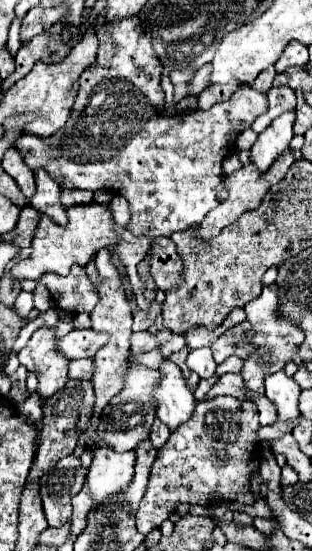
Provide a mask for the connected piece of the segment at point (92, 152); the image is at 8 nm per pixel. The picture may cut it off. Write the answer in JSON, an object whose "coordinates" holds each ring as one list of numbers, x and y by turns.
{"coordinates":[[133,16,133,18,123,18,123,20,111,20,107,24,103,24,99,30,97,30,97,38,99,38,99,54,97,54,97,62,87,68,83,74,81,74,81,88,79,88,79,94,77,94,77,100,75,100,75,106,71,110,71,116,69,116,69,122,67,126,63,126,59,130,59,138,45,138,45,140,25,140,25,138,19,138,17,140,17,150,23,154,23,160,29,164,31,170,37,170,37,168,45,168,51,178,61,186,61,190,73,190,73,188,79,188,79,190,91,190,91,192,97,192,99,188,107,188,107,190,113,190,113,192,119,192,121,196,127,198,129,202,129,212,131,212,131,220,127,224,127,230,131,230,135,236,153,236,153,238,159,238,159,236,171,236,173,232,179,232,179,230,187,230,189,226,193,224,199,224,213,208,219,206,219,202,223,202,227,198,227,188,223,186,223,180,225,180,225,174,221,170,221,164,223,164,223,158,229,154,229,150,233,150,233,140,237,140,237,136,245,130,245,128,251,128,253,120,263,114,267,110,267,104,265,104,265,94,253,90,249,84,245,84,243,88,239,88,227,102,221,102,221,104,215,104,211,106,209,110,193,110,193,112,187,112,187,114,173,114,173,116,165,116,163,114,163,106,165,106,165,92,161,88,161,76,163,76,163,64,159,60,159,56,155,54,153,50,153,44,151,44,151,34,149,32,143,32,141,24,139,24,139,18]]}

